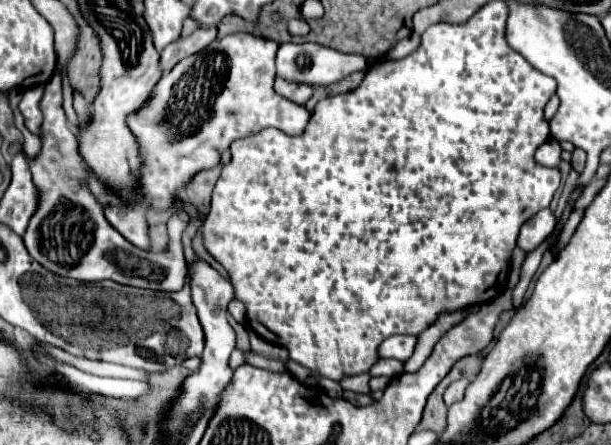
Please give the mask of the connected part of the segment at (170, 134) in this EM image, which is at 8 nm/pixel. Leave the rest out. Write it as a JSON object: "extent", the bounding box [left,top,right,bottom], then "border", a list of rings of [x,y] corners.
{"extent":[130,32,310,210],"border":[[[236,32],[222,40],[214,40],[202,52],[192,54],[180,60],[168,74],[162,76],[152,100],[132,116],[130,128],[136,132],[142,152],[144,152],[144,168],[142,168],[142,188],[146,194],[146,204],[156,210],[166,210],[172,206],[176,192],[200,170],[214,168],[220,162],[220,154],[238,138],[246,138],[258,134],[262,128],[274,126],[290,136],[298,136],[304,132],[310,112],[284,96],[276,94],[272,88],[272,78],[276,76],[274,58],[278,44],[272,40],[264,40],[254,34]]]}

